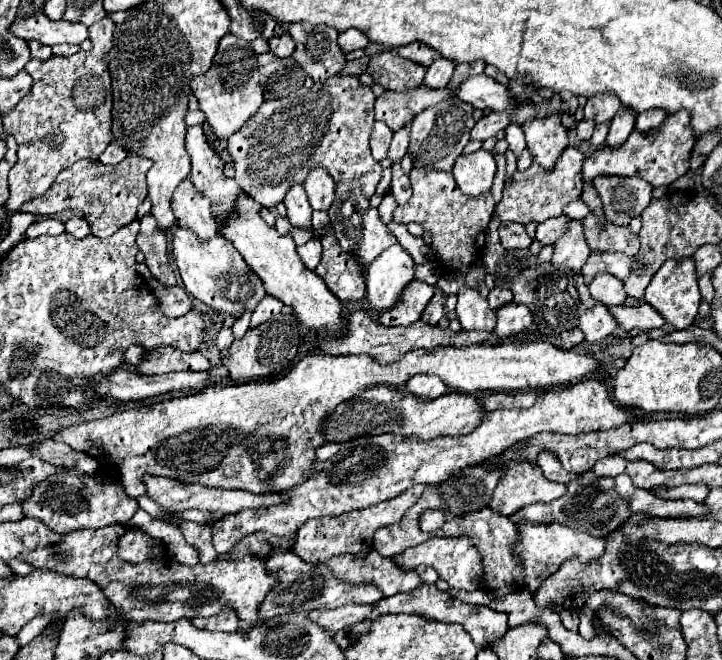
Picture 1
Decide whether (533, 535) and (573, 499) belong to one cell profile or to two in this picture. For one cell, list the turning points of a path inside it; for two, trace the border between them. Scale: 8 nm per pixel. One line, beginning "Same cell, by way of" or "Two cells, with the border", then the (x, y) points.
Two cells, with the border (518, 525), (521, 523), (533, 525), (556, 523), (569, 526), (577, 531), (587, 532), (592, 536), (606, 537)

